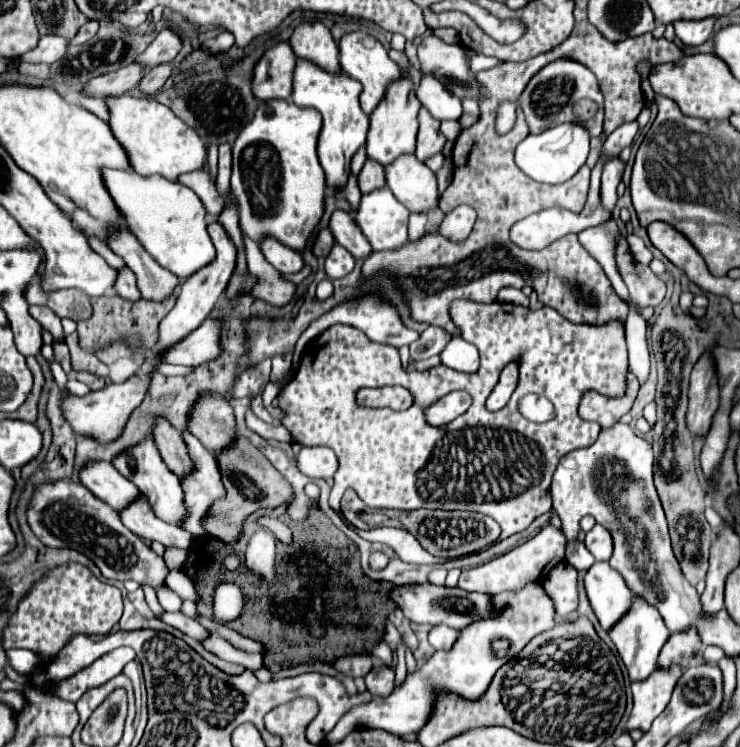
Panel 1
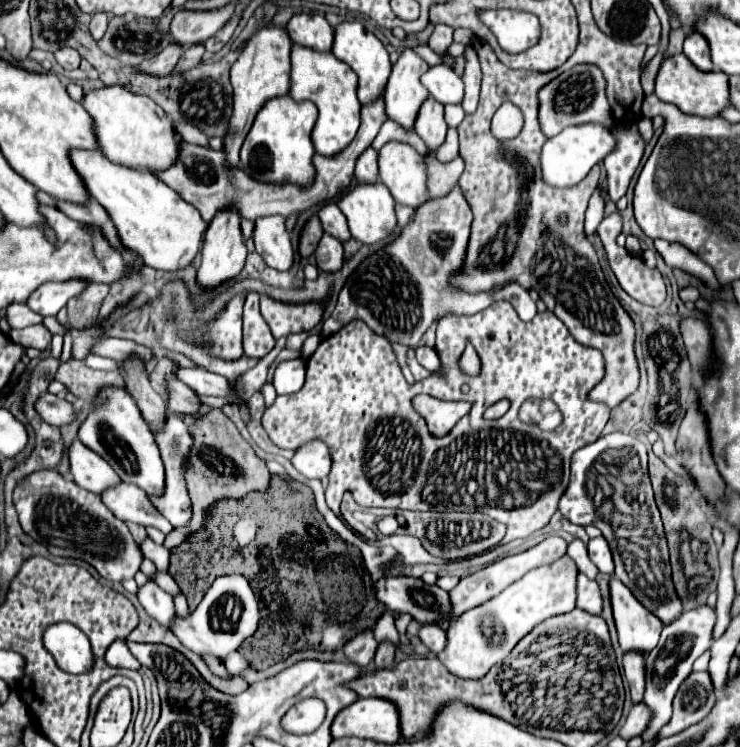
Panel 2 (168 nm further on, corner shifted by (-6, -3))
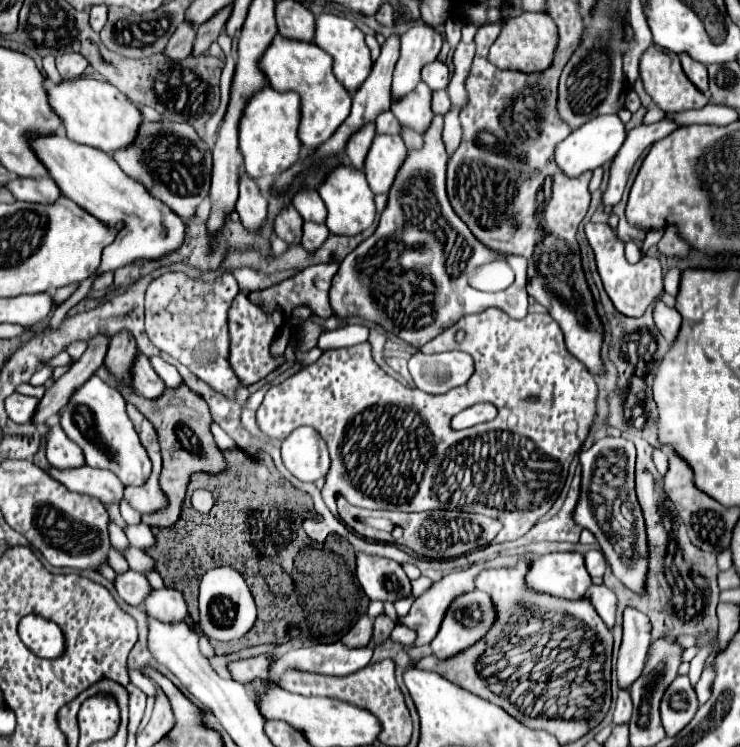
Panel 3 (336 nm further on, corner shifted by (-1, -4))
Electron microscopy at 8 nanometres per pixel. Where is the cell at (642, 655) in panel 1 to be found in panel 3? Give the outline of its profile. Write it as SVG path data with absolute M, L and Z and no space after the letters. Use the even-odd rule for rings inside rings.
M619 691L615 713L613 713L613 725L629 723L629 719L631 719L631 697L629 697L629 691Z

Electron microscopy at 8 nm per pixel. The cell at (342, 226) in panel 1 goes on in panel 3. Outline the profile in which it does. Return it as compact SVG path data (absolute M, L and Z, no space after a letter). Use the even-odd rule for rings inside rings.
M303 187L297 189L291 195L291 203L293 207L299 211L299 215L303 217L303 221L313 221L313 223L325 223L327 217L327 209L323 207L323 201L319 199L319 193L311 187Z

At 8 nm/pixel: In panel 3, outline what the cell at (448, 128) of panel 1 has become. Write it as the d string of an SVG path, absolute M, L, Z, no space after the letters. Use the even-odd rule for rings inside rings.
M433 91L431 109L433 109L433 113L437 113L437 115L445 115L445 113L451 109L451 101L449 101L447 91Z

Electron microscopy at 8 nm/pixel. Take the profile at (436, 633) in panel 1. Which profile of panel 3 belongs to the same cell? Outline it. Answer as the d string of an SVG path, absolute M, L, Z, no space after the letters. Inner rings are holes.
M395 625L395 629L391 631L391 639L401 643L401 645L409 645L415 641L415 633L403 625Z

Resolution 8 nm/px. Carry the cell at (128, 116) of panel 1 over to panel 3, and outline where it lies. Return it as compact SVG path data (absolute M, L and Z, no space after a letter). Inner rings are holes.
M79 77L71 81L61 81L57 85L45 83L47 99L51 103L51 109L59 115L61 125L65 129L65 135L75 141L83 143L95 149L101 149L105 153L117 151L131 145L135 141L141 113L135 103L131 103L117 87L105 81L97 81L91 77Z

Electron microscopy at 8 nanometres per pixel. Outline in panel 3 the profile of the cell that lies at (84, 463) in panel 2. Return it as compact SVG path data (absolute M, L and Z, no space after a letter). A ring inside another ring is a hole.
M59 425L51 427L45 435L45 453L47 461L53 467L81 467L85 463L83 451L77 443L73 443Z

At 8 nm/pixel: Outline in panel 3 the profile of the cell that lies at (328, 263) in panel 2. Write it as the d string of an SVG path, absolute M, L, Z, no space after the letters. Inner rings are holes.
M303 223L303 247L307 251L315 251L317 247L323 245L323 241L329 237L329 231L325 225L319 225L319 223Z

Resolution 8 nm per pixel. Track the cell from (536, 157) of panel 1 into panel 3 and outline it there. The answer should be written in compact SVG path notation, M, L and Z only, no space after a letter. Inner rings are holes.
M599 115L591 121L587 121L583 127L575 129L565 141L559 143L555 149L555 161L559 169L569 177L579 177L585 171L593 171L597 167L603 167L605 161L613 159L617 151L623 145L623 123L617 115Z

